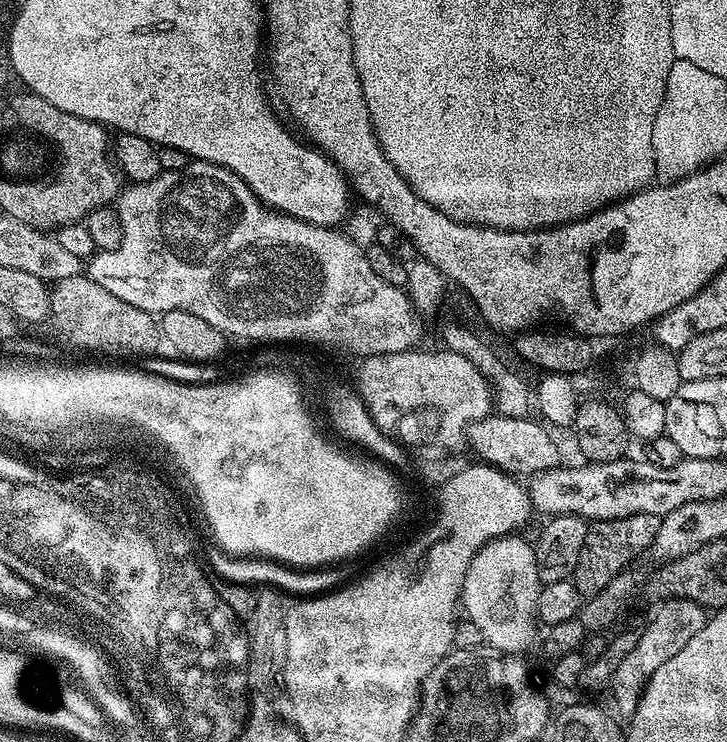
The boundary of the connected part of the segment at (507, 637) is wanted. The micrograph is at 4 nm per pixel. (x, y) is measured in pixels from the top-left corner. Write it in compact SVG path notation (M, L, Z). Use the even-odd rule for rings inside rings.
M518 534L500 536L490 540L476 552L464 575L461 607L465 617L481 630L485 643L493 650L508 655L523 653L528 649L538 629L536 606L541 582L538 578L536 551L531 541L526 542Z

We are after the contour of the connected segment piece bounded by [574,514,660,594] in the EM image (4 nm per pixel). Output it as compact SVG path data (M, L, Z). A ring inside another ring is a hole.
M650 514L595 521L588 529L586 542L582 542L582 554L578 554L578 566L574 573L576 591L581 594L602 591L619 572L625 571L631 565L628 563L635 558L639 548L651 549L659 525L660 517Z

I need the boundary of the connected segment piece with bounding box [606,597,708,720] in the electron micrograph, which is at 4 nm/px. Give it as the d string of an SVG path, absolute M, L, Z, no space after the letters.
M684 597L666 598L657 604L660 605L651 612L640 636L635 637L634 649L622 658L606 685L613 704L624 720L629 719L637 708L645 682L653 676L659 666L678 654L678 651L690 642L690 638L702 628L708 617L707 611L699 603Z

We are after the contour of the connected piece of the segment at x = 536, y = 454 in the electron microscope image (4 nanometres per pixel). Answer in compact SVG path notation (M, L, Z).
M493 414L474 422L466 433L466 444L476 451L475 459L501 472L517 478L528 478L538 472L545 472L561 463L560 452L552 441L552 436L532 418L508 417Z

